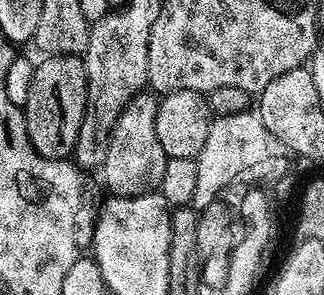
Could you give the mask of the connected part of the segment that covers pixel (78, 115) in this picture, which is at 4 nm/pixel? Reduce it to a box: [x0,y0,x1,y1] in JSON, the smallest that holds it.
[24,54,89,159]

